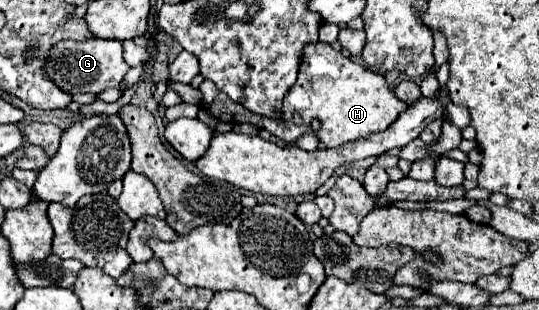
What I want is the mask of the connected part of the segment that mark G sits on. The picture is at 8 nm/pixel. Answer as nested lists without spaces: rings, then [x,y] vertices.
[[[90,38],[86,42],[74,42],[74,40],[58,42],[52,50],[48,50],[46,70],[50,78],[54,78],[54,84],[66,90],[68,94],[78,94],[78,92],[100,94],[106,88],[118,86],[124,74],[130,70],[130,66],[124,60],[122,42]]]

